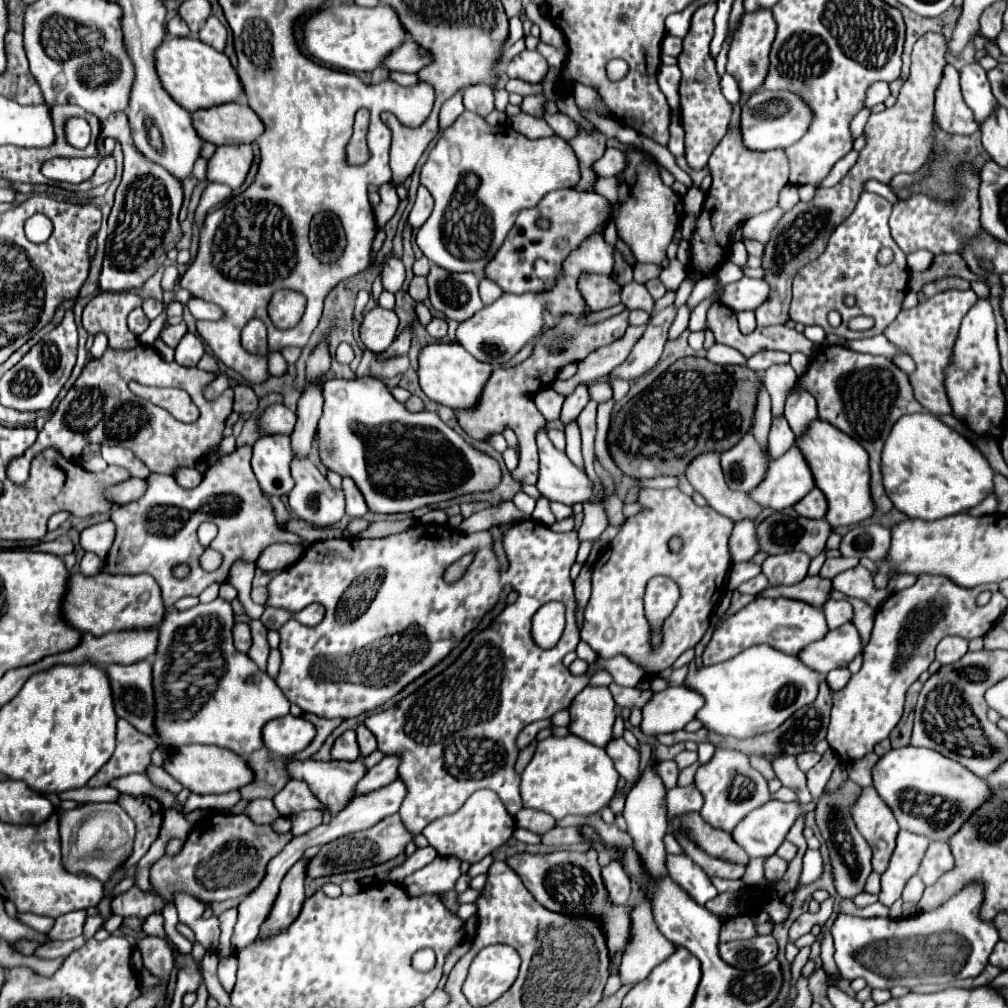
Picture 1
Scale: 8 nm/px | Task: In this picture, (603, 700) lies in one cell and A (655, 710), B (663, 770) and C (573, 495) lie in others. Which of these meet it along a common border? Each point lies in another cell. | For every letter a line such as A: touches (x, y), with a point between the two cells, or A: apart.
A: apart
B: apart
C: apart

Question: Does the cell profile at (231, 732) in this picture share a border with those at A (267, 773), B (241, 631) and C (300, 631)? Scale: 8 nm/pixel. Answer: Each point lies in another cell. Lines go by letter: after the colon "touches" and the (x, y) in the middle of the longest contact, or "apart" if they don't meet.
A: touches (253, 751)
B: touches (233, 641)
C: touches (281, 691)

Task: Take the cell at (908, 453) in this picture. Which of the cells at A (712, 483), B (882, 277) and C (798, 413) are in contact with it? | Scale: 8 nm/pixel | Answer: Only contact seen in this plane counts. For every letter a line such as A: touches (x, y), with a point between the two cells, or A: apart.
A: apart
B: apart
C: apart

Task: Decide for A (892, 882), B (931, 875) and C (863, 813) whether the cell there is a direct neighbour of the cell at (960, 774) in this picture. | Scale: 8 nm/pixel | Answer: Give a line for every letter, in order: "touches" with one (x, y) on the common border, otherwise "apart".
A: touches (917, 832)
B: touches (940, 839)
C: touches (886, 805)

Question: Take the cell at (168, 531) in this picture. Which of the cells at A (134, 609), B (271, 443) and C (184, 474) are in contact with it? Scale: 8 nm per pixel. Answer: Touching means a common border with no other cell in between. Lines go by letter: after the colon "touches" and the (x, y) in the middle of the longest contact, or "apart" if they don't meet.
A: touches (143, 574)
B: touches (254, 472)
C: touches (185, 487)

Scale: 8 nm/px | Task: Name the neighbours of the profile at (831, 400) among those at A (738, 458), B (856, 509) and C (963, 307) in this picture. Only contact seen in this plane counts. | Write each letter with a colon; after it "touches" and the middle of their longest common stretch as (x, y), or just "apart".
A: apart
B: touches (867, 457)
C: touches (913, 393)

